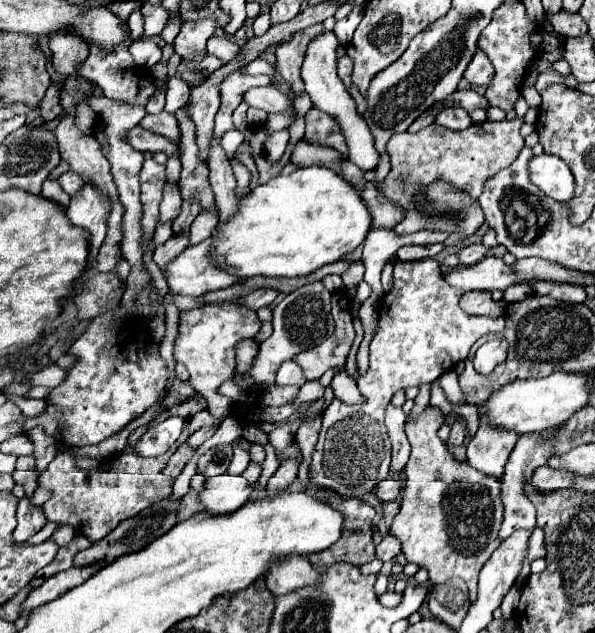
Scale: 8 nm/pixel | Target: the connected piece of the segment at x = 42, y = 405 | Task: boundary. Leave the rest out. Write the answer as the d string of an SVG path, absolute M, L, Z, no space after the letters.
M12 399L18 407L20 407L20 411L26 417L36 417L43 413L46 408L46 402L44 400L35 400L35 399Z

